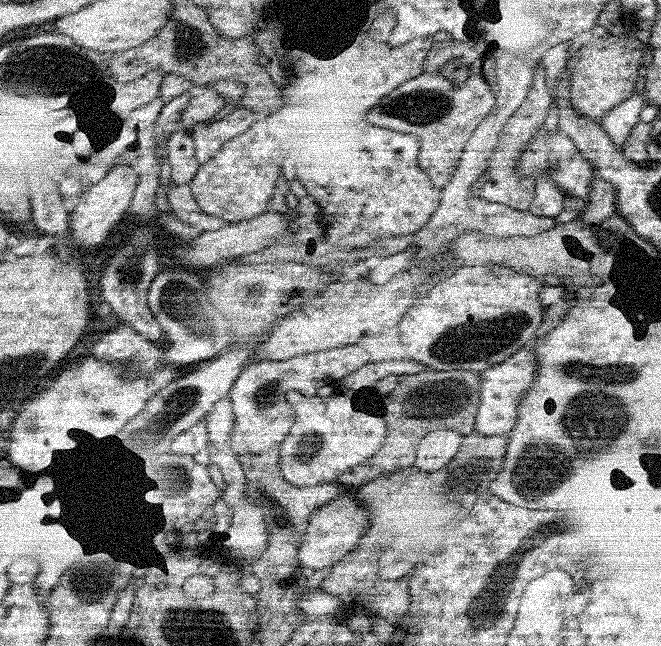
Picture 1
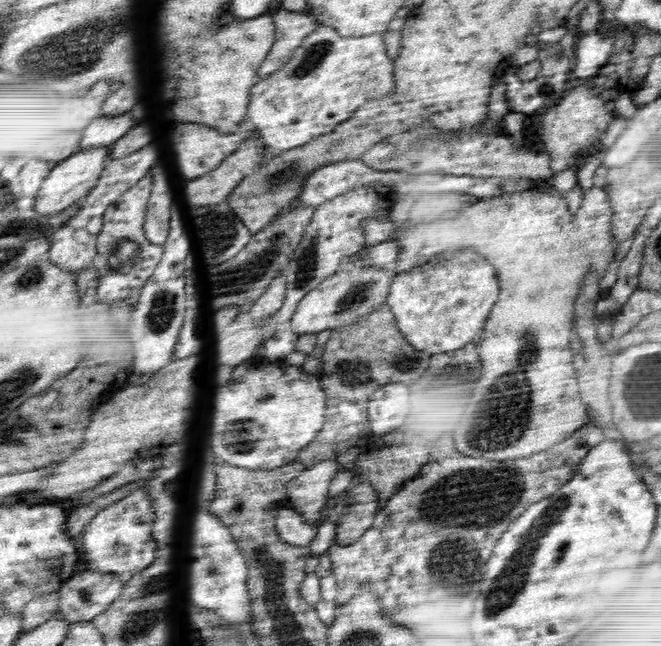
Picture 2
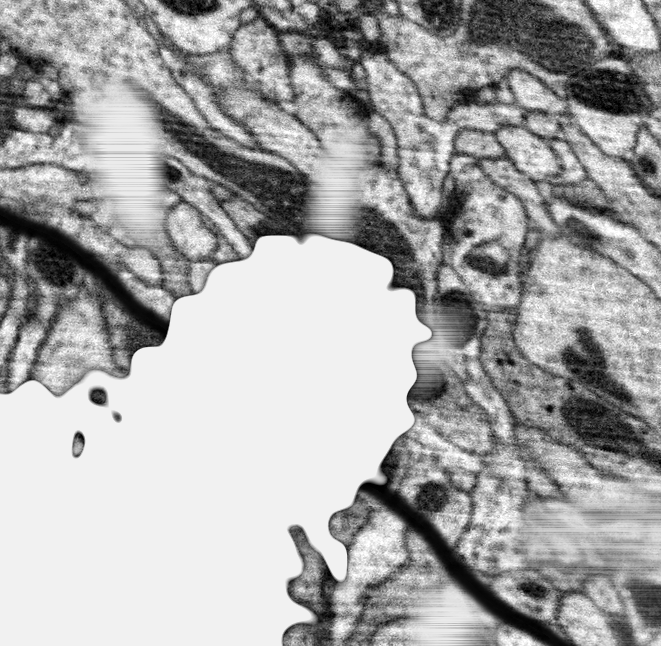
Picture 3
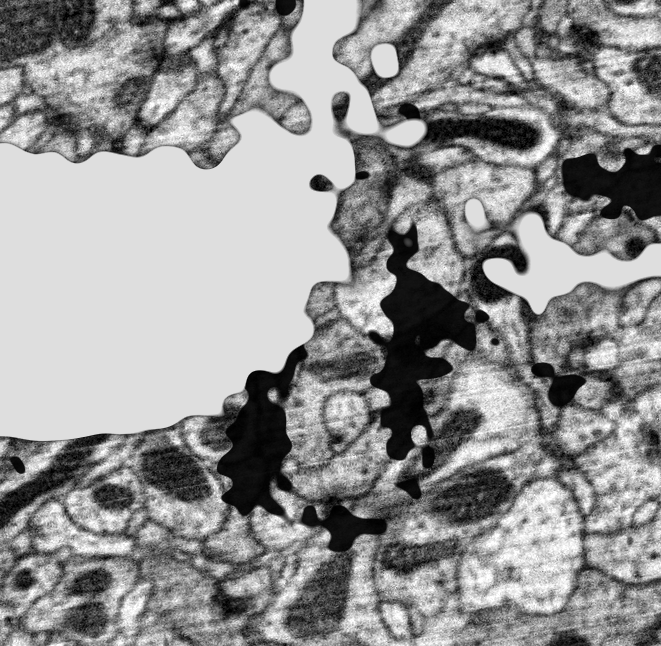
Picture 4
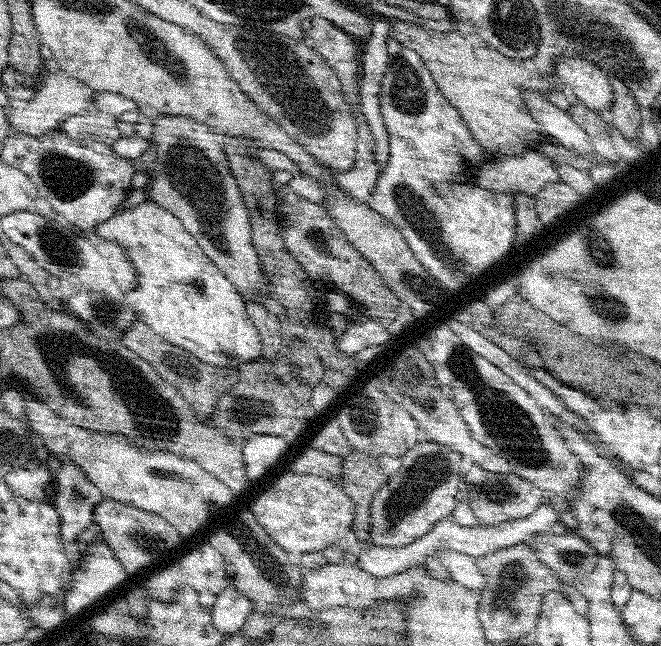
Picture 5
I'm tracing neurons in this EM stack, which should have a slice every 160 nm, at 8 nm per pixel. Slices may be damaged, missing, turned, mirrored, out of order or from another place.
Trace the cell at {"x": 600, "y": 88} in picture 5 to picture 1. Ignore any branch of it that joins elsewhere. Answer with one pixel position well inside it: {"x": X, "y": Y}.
{"x": 124, "y": 97}

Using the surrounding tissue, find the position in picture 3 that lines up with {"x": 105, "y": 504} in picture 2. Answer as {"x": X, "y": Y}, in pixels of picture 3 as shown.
{"x": 529, "y": 507}

